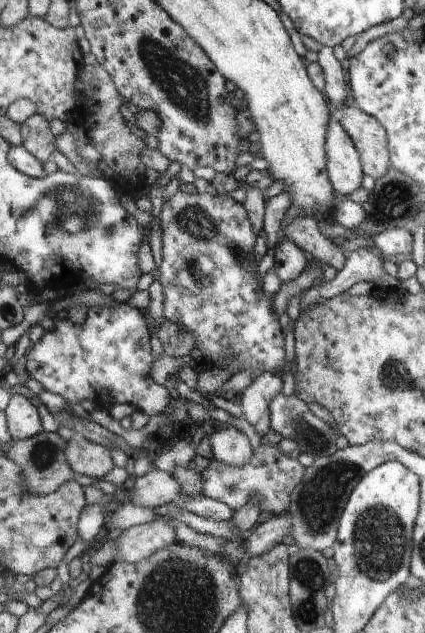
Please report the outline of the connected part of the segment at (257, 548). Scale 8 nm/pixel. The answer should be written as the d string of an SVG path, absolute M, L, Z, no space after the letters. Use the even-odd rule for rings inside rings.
M290 515L272 517L267 522L257 524L244 538L250 556L261 556L273 550L274 546L283 542L283 538L292 530Z

